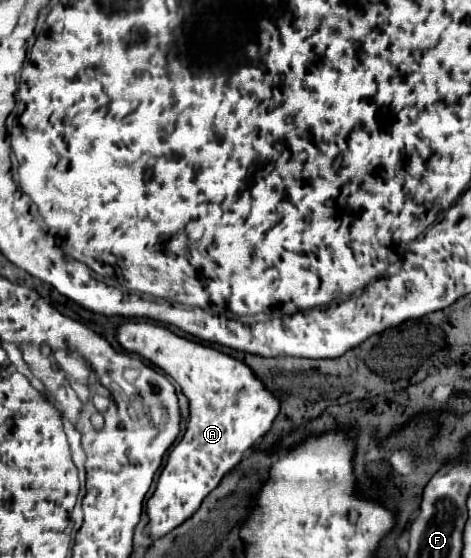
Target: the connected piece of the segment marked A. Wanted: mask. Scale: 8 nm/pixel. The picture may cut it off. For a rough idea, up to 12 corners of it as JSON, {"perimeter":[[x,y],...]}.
{"perimeter":[[158,324],[116,328],[170,374],[186,434],[146,502],[156,540],[188,520],[280,402],[244,362]]}

